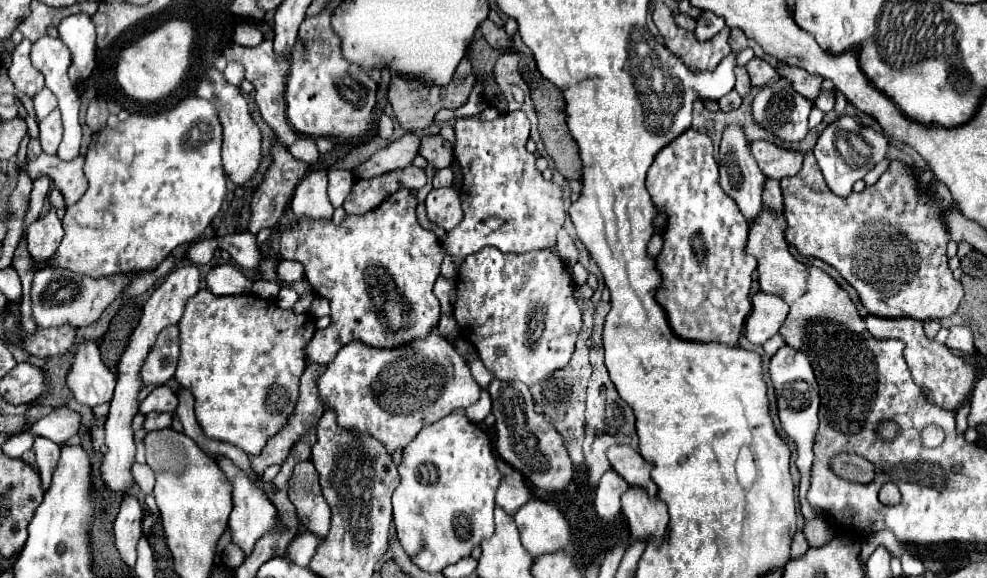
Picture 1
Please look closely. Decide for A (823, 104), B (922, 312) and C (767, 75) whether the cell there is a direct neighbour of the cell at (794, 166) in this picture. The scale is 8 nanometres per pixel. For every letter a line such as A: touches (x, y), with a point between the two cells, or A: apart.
A: apart
B: touches (797, 173)
C: apart

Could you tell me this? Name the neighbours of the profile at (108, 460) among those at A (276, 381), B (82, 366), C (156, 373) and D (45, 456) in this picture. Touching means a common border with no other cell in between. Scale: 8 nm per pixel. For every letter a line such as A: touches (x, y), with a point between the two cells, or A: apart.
A: touches (185, 305)
B: touches (113, 391)
C: touches (150, 351)
D: apart

